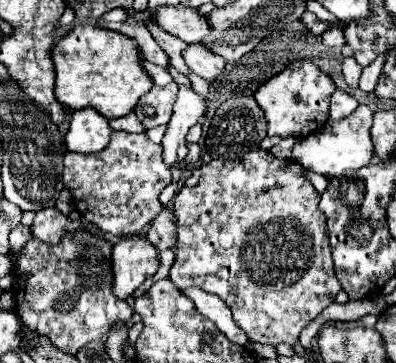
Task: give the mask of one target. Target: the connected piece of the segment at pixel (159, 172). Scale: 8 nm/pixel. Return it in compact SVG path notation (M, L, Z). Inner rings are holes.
M113 131L109 145L99 153L65 155L63 185L71 193L83 221L111 235L141 233L161 209L159 193L171 183L171 171L163 165L161 145L149 141L147 133Z

